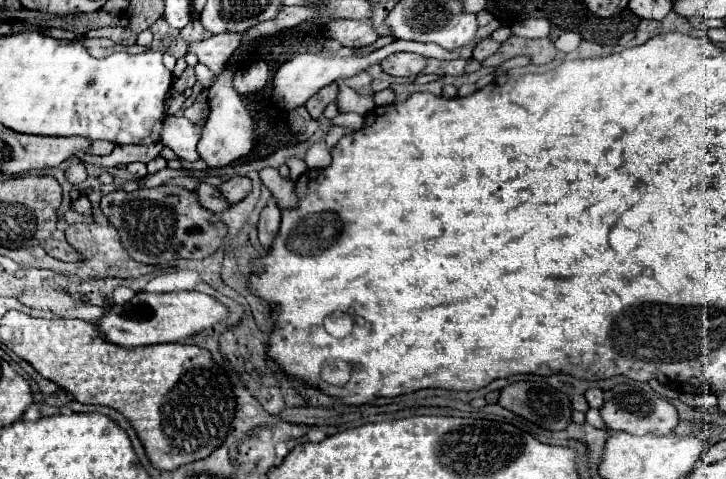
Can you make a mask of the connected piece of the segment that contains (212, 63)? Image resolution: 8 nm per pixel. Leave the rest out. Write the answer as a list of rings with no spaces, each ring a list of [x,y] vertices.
[[[224,32],[224,34],[216,34],[204,42],[194,42],[190,44],[190,52],[194,52],[198,56],[198,60],[206,65],[213,74],[211,86],[218,79],[224,70],[224,64],[228,62],[228,58],[234,54],[234,50],[242,44],[244,34],[242,32]]]

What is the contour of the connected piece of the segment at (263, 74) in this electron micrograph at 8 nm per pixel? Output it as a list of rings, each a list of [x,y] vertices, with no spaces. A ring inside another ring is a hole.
[[[254,62],[244,72],[236,72],[232,78],[232,86],[238,94],[256,94],[264,88],[268,80],[268,66],[266,62]]]

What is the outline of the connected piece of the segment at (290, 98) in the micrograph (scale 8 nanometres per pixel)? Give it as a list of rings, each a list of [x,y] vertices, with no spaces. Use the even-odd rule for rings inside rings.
[[[492,20],[490,24],[480,26],[480,30],[478,30],[478,34],[476,34],[476,42],[470,44],[468,48],[464,46],[464,48],[454,50],[454,52],[444,50],[442,46],[436,46],[436,44],[418,44],[418,42],[396,40],[396,42],[392,42],[392,44],[388,44],[388,46],[384,46],[384,48],[380,48],[380,50],[368,54],[368,56],[362,56],[362,58],[360,58],[360,56],[348,56],[348,58],[338,58],[338,56],[334,56],[334,58],[324,58],[324,56],[320,56],[320,54],[298,54],[298,56],[294,56],[292,60],[284,62],[284,64],[278,68],[278,72],[274,74],[274,80],[272,80],[272,102],[274,102],[278,108],[286,110],[286,112],[288,112],[288,110],[294,110],[294,108],[298,108],[298,106],[304,106],[306,100],[308,100],[310,96],[314,96],[322,86],[326,86],[326,84],[330,84],[330,82],[336,82],[338,78],[354,76],[354,74],[366,70],[370,64],[378,64],[382,58],[386,58],[386,56],[390,56],[390,54],[394,54],[394,52],[402,52],[402,50],[418,52],[418,54],[422,54],[422,56],[426,56],[426,58],[438,58],[438,60],[456,60],[456,58],[468,60],[468,58],[472,56],[474,46],[476,46],[480,40],[488,38],[494,30],[498,30],[498,28],[502,28],[502,26],[506,26],[506,24],[500,22],[500,20]]]

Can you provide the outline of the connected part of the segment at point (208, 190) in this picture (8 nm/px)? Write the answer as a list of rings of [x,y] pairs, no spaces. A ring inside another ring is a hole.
[[[200,184],[194,192],[198,194],[200,204],[202,204],[206,210],[214,210],[214,214],[220,214],[220,210],[224,210],[224,208],[228,206],[228,202],[220,196],[220,192],[218,192],[216,186]]]

